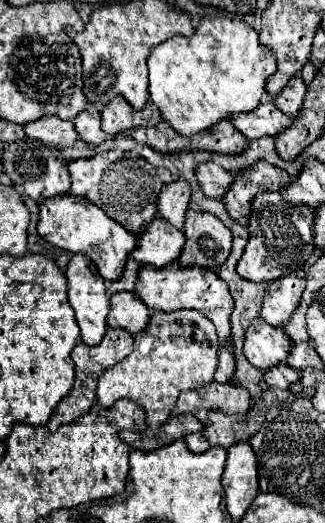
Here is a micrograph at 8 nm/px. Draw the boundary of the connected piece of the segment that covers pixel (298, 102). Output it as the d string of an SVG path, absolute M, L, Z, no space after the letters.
M292 77L290 83L286 85L286 89L274 99L276 107L282 111L282 113L288 113L290 117L298 117L300 109L302 109L302 99L304 99L304 93L306 93L306 85L300 77Z

